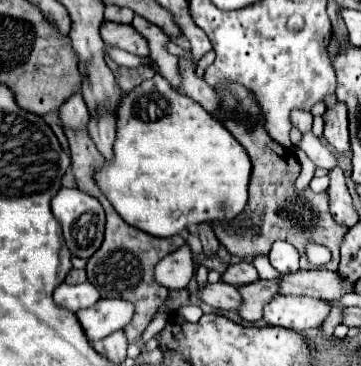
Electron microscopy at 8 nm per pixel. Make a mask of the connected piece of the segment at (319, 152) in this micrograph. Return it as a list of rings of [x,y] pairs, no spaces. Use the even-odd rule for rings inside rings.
[[[305,133],[303,135],[303,141],[299,143],[299,149],[303,149],[307,153],[307,157],[315,163],[315,167],[321,167],[321,169],[333,169],[337,165],[335,161],[335,155],[327,149],[327,145],[317,139],[313,133]]]

